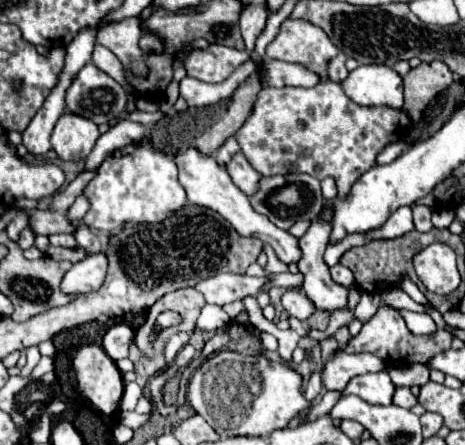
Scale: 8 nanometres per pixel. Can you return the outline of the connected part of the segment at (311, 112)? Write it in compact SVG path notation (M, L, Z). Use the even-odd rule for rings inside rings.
M326 81L326 83L318 83L310 89L264 87L258 93L252 115L236 131L236 139L238 139L240 151L244 153L244 157L264 177L288 175L288 173L308 173L316 179L334 177L336 185L338 185L338 195L340 195L340 199L344 199L350 195L350 191L352 191L354 183L360 179L360 175L376 165L374 163L376 155L388 143L398 141L408 127L410 127L410 117L406 111L390 109L390 107L356 105L354 101L348 99L348 95L342 91L342 87L338 83Z

